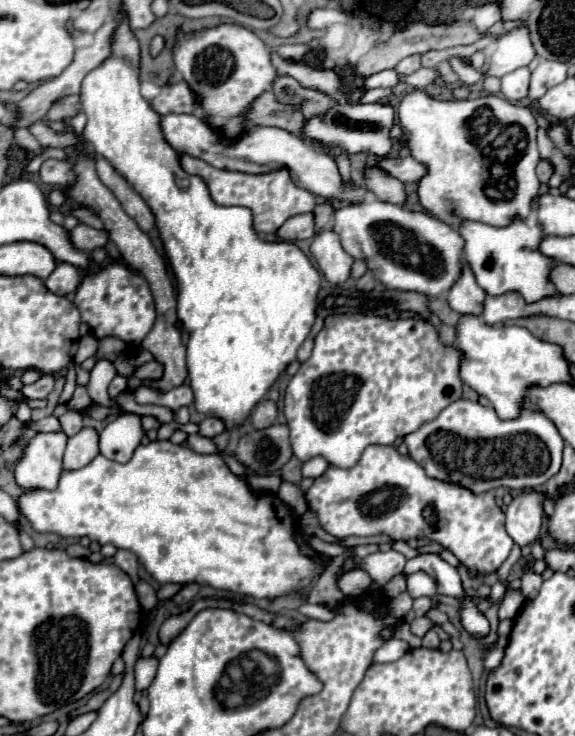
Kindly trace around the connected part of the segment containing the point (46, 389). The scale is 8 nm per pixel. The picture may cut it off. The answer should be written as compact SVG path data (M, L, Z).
M44 374L38 382L34 382L34 384L30 384L30 386L24 386L22 392L24 392L24 396L26 396L28 400L46 398L46 396L52 392L54 382L56 382L56 376L52 376L52 374Z

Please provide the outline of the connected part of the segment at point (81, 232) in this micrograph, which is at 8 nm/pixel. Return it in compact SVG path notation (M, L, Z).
M78 224L72 232L70 232L70 238L74 242L74 246L78 250L86 250L86 252L92 252L94 248L100 248L100 246L106 246L110 242L110 234L108 230L96 230L92 226L84 226L84 224Z

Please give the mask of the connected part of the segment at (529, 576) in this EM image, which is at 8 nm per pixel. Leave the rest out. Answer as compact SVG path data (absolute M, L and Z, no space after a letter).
M524 566L524 574L522 574L522 592L526 598L532 598L536 596L536 592L540 592L540 586L542 586L542 576L538 572L532 570L532 566Z

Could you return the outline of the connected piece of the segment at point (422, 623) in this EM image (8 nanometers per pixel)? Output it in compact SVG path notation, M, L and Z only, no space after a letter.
M422 616L410 623L410 629L414 635L422 638L433 625L434 624L427 616Z

